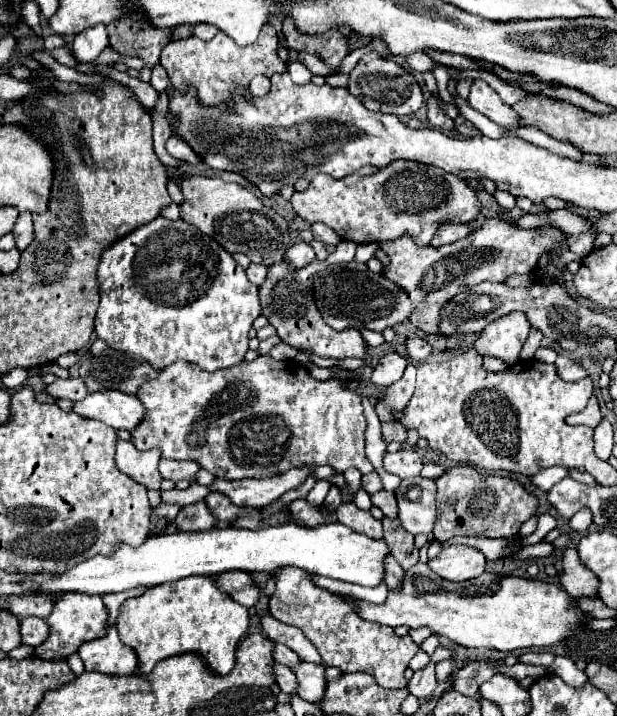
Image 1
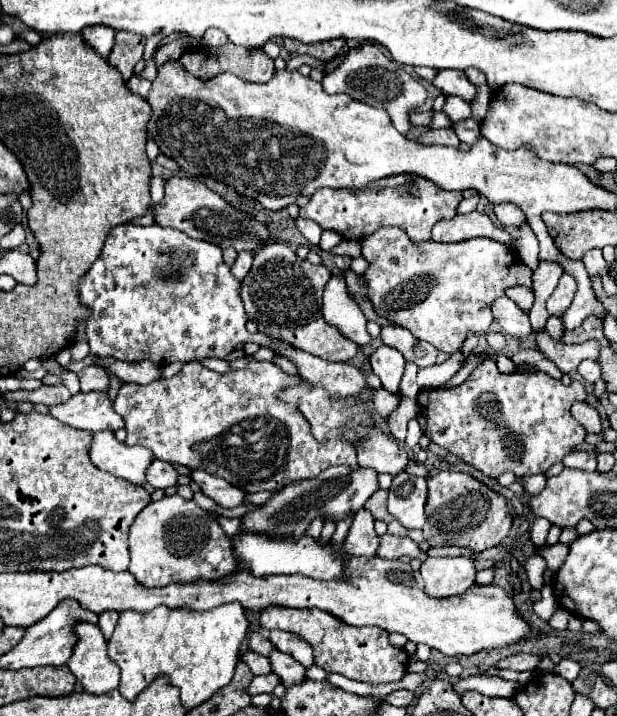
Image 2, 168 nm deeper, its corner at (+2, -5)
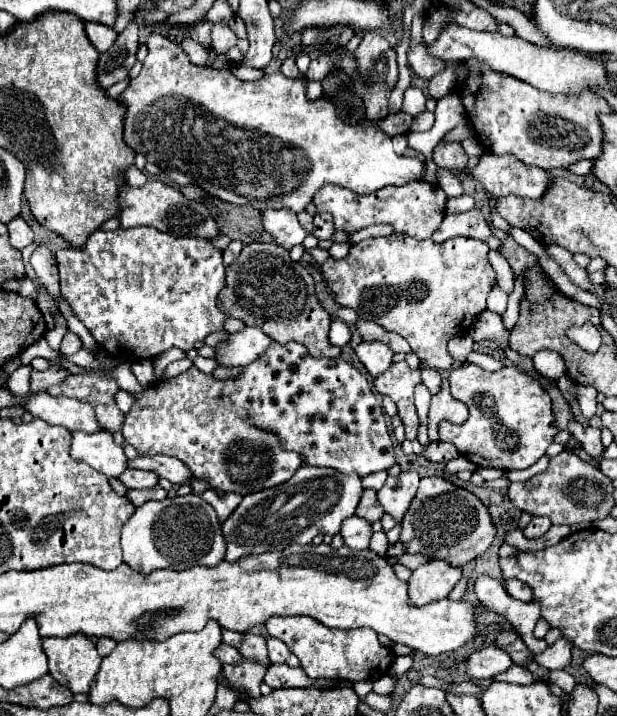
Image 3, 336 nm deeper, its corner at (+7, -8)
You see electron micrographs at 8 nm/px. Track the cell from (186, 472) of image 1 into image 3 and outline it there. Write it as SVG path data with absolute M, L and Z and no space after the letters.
M127 467L119 477L117 477L127 489L143 489L143 487L155 487L159 477L155 477L155 473L147 473L141 469L131 469Z

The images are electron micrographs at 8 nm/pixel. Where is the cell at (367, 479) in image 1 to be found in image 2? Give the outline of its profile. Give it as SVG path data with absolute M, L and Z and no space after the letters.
M330 466L328 470L324 470L320 476L312 478L312 480L300 480L300 482L292 482L288 484L284 490L280 490L274 498L270 498L268 502L264 502L258 510L244 514L242 520L242 532L244 530L268 530L268 534L304 534L308 524L318 516L324 514L326 520L340 520L344 518L350 508L356 512L364 506L364 502L378 490L378 474L372 468L362 468L358 472L350 472L344 466Z

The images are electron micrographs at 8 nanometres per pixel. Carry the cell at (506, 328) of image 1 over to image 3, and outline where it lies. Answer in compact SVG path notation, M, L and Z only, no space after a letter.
M495 285L495 287L491 289L489 299L487 299L487 307L489 307L491 311L495 311L495 313L501 313L501 315L505 313L505 309L507 309L507 293L501 291L499 285Z

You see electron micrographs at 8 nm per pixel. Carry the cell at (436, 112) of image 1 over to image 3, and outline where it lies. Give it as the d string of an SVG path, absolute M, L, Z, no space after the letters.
M439 143L435 149L435 163L437 167L457 171L467 167L467 153L463 151L461 143Z

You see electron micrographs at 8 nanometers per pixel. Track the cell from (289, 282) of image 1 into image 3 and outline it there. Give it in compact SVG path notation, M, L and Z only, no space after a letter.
M255 241L243 247L241 255L225 269L225 287L219 293L219 309L245 325L261 327L273 341L299 341L301 345L307 345L313 355L321 357L337 357L341 353L341 349L327 339L331 317L319 305L313 277L275 243Z

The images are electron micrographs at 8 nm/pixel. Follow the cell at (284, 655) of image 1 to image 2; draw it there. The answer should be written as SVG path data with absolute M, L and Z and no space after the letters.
M254 632L250 636L250 650L258 652L258 654L264 654L264 656L270 656L274 652L274 646L268 642L268 638L264 638L262 634Z

